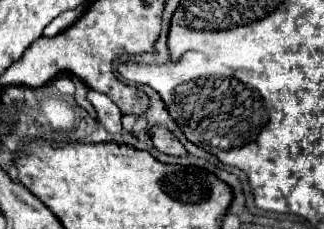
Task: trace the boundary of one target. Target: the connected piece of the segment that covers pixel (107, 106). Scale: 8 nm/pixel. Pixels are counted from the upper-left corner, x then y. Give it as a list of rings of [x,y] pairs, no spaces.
[[[89,90],[87,100],[97,110],[97,120],[105,126],[105,130],[113,136],[119,136],[121,134],[121,110],[111,102],[111,98],[105,96],[103,92]]]

